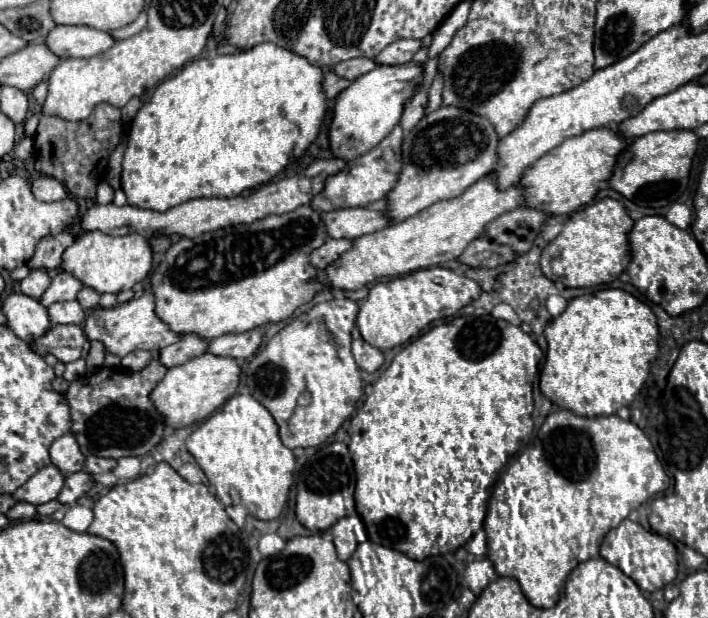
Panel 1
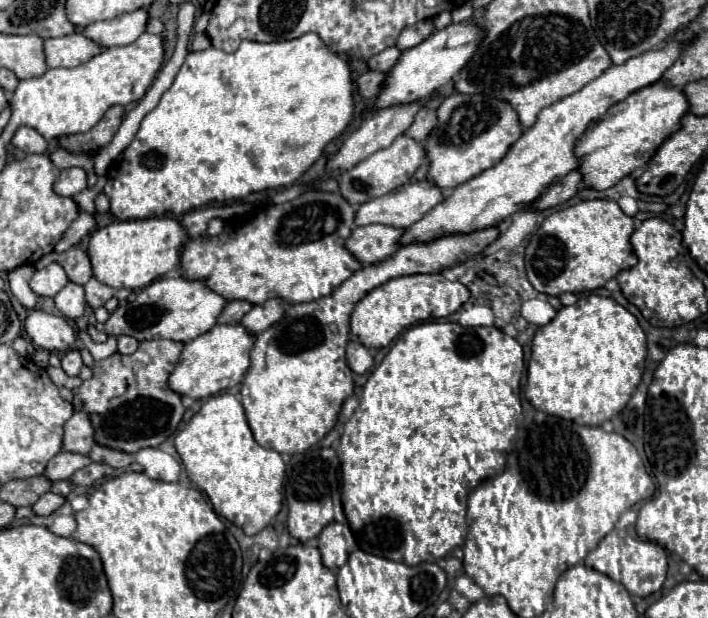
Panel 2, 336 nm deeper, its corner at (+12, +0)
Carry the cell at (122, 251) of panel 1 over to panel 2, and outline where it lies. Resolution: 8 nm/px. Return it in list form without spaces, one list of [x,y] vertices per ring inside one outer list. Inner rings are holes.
[[[146,218],[146,220],[126,220],[112,222],[90,234],[88,258],[92,262],[92,272],[98,282],[120,288],[144,288],[158,276],[174,270],[180,264],[182,244],[188,240],[184,228],[174,218]]]

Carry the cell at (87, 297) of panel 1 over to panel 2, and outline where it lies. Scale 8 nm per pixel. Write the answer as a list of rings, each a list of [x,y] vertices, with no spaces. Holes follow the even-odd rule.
[[[90,278],[90,280],[88,280],[88,284],[84,286],[84,292],[86,292],[86,302],[88,302],[88,306],[92,306],[92,308],[104,306],[104,304],[116,294],[114,288],[98,282],[96,278]]]

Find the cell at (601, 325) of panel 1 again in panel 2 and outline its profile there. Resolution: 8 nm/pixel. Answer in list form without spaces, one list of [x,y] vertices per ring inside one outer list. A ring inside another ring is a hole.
[[[588,294],[572,306],[562,306],[554,320],[536,330],[524,394],[536,410],[576,424],[600,426],[626,406],[640,384],[644,360],[646,334],[636,316],[612,298]]]

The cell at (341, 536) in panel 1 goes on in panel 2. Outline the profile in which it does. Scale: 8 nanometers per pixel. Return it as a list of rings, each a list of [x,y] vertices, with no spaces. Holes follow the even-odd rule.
[[[332,522],[318,536],[322,562],[330,570],[338,570],[340,566],[344,566],[349,555],[358,548],[347,523]]]

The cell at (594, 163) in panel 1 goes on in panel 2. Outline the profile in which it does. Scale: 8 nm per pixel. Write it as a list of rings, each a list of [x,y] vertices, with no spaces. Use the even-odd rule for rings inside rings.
[[[662,82],[640,88],[622,102],[610,106],[604,116],[584,130],[584,138],[576,142],[576,158],[580,158],[580,174],[584,174],[584,184],[594,190],[606,190],[620,178],[626,178],[634,170],[646,166],[658,146],[680,128],[680,118],[686,112],[688,102],[682,90],[664,86]]]

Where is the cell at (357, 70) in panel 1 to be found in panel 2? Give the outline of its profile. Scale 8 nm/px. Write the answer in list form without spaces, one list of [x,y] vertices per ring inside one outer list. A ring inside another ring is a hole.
[[[388,48],[388,50],[382,50],[380,54],[376,54],[376,56],[372,56],[366,64],[368,64],[368,68],[370,70],[378,70],[378,72],[388,72],[392,66],[394,66],[394,62],[398,60],[398,56],[400,56],[400,50],[398,48]]]

